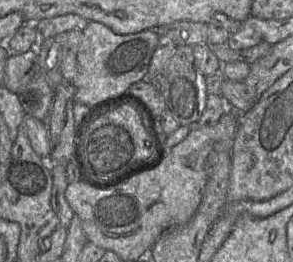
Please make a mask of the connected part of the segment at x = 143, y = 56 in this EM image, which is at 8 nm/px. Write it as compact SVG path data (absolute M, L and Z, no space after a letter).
M89 21L83 30L83 38L77 53L78 72L71 82L75 102L89 106L90 110L106 100L123 94L133 83L143 80L159 38L153 30L120 35L101 22Z

